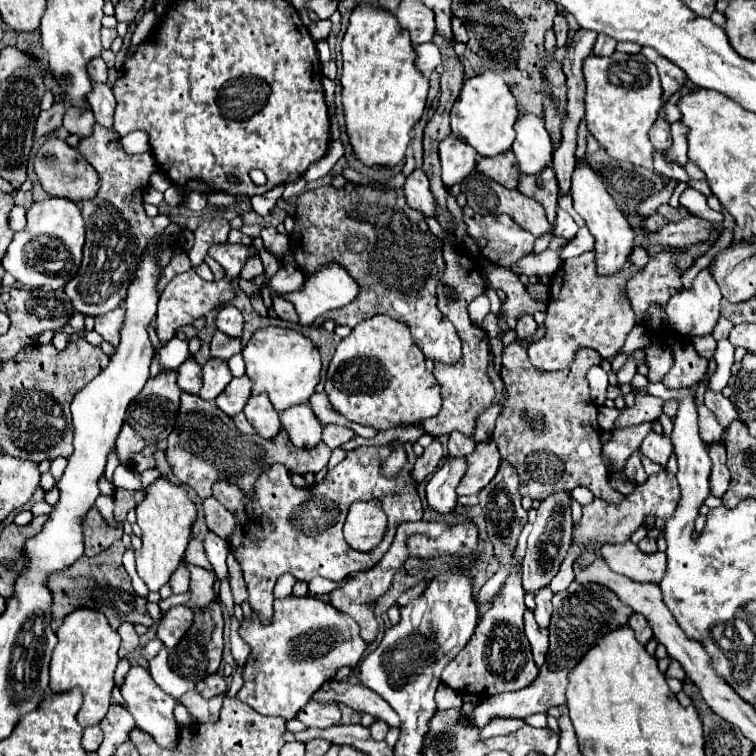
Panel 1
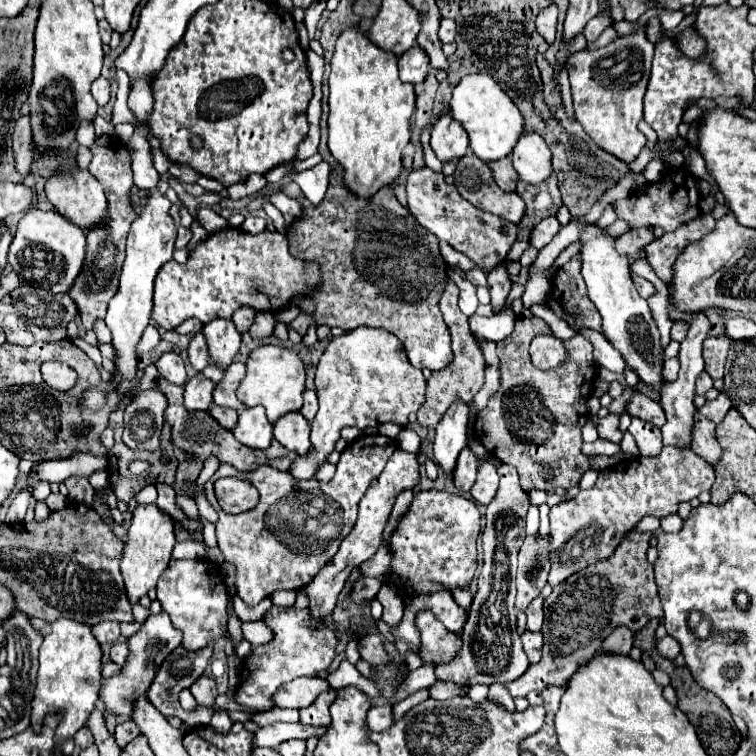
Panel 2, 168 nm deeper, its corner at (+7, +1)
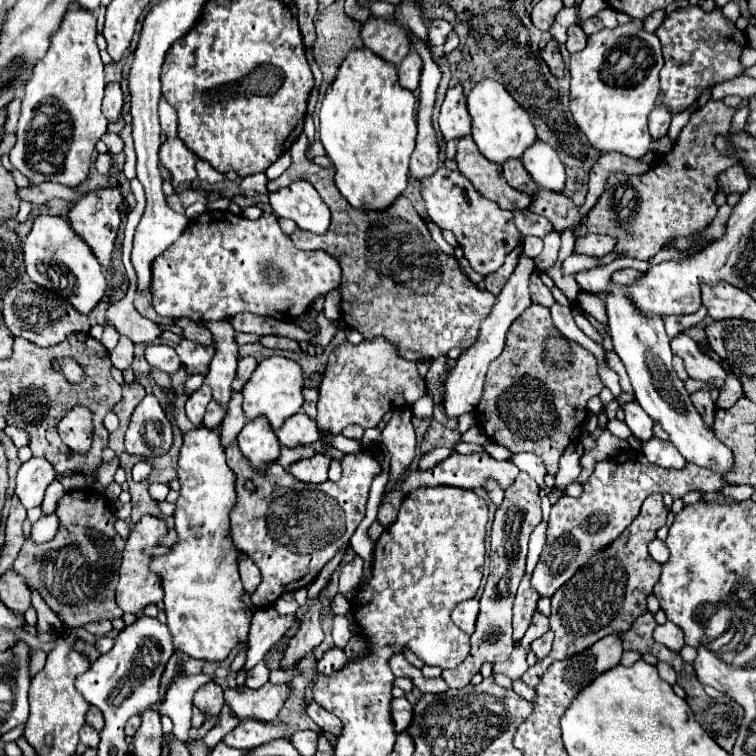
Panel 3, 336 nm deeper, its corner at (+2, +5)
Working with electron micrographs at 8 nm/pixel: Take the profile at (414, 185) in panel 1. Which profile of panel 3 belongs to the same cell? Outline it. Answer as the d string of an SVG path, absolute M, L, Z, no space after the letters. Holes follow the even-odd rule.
M439 166L435 174L421 180L421 196L429 218L441 230L451 230L457 236L457 242L463 248L471 268L483 276L495 272L503 264L505 256L519 244L521 234L515 226L513 212L501 210L495 206L495 202L479 194L461 172Z

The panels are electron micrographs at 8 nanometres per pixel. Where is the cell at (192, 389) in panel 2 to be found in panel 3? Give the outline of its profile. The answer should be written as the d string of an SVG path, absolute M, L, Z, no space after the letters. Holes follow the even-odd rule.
M203 384L199 390L195 390L195 392L191 392L191 396L189 396L189 400L187 400L187 404L185 404L185 410L187 410L187 418L195 424L195 426L199 426L201 422L203 422L203 416L205 416L205 408L207 408L207 404L211 402L211 388L207 386L207 384Z

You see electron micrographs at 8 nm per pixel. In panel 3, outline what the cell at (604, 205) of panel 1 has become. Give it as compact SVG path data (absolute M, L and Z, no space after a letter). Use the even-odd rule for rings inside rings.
M611 282L611 288L607 294L603 294L605 306L607 306L607 318L609 318L609 334L613 338L613 348L623 360L623 366L627 368L627 374L633 384L633 392L641 408L655 420L661 422L665 432L669 434L669 440L673 446L683 454L687 462L695 462L697 466L711 468L719 474L725 474L733 466L733 454L727 446L723 446L713 430L709 430L703 420L699 418L699 412L689 400L689 392L685 390L683 382L673 370L673 352L669 346L669 336L663 326L661 316L647 316L643 314L625 294L623 286Z

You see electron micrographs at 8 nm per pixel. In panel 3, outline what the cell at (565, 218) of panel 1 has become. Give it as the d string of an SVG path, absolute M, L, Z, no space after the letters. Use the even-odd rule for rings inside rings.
M517 210L515 212L515 224L523 236L545 238L549 232L553 232L553 226L547 218L531 214L529 210Z

